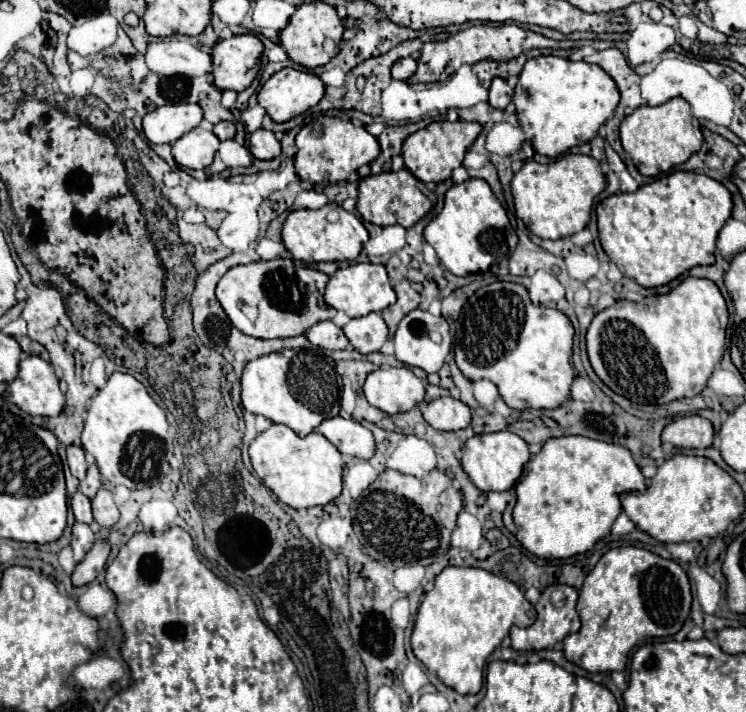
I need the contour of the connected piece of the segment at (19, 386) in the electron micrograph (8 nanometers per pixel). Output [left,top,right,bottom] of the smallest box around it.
[4,355,64,417]

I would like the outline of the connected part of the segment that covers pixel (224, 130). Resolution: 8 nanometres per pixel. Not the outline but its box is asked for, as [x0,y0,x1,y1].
[214,121,236,139]

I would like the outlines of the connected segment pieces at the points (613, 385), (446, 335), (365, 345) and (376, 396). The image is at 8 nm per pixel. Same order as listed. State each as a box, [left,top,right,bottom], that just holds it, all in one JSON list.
[[586,277,728,405],[394,309,452,373],[344,313,388,355],[364,365,424,415]]

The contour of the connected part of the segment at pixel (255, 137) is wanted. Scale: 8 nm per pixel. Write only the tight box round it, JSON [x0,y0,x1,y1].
[250,129,280,159]

